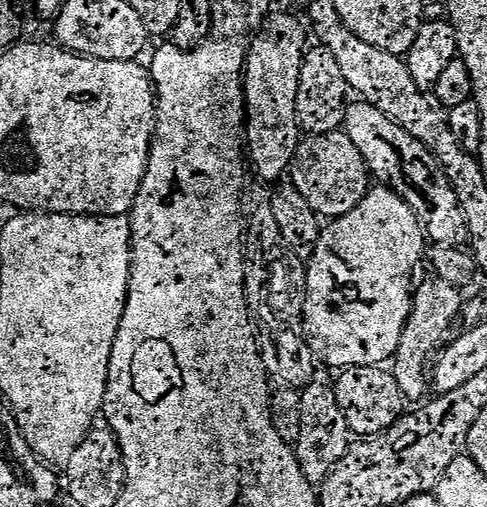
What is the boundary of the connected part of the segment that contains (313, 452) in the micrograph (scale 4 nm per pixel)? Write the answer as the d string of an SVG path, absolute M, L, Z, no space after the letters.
M310 386L301 392L301 429L295 445L299 466L314 486L320 485L340 466L355 440L355 433L337 401L336 391L332 387L317 387Z

